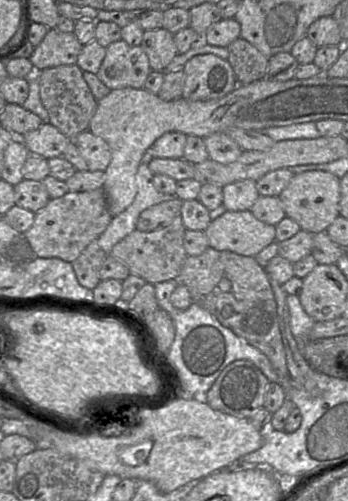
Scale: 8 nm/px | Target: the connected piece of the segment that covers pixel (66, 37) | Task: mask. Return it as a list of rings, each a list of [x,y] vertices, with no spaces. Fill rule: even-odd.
[[[49,29],[43,40],[35,47],[30,61],[35,72],[59,65],[74,65],[82,47],[74,33]]]

